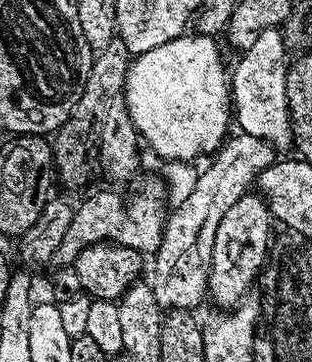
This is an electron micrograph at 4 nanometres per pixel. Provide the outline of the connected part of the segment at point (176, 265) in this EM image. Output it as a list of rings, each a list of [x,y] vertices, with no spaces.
[[[243,132],[236,134],[219,147],[206,171],[204,168],[199,173],[188,200],[169,211],[162,243],[152,258],[152,285],[163,311],[194,310],[201,304],[202,297],[207,297],[212,246],[216,244],[216,228],[220,228],[224,212],[255,185],[258,175],[277,161],[277,149],[268,141]]]

